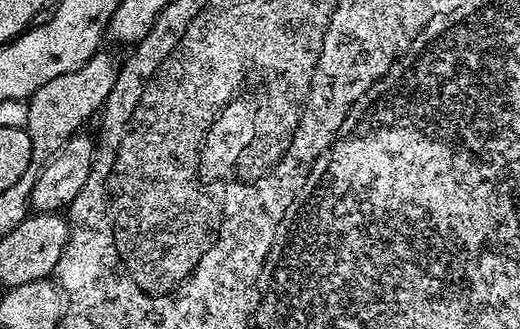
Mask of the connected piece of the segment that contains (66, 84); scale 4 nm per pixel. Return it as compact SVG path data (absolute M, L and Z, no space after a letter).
M107 49L93 53L90 61L70 73L62 73L62 77L54 77L54 81L46 81L42 89L35 91L27 100L28 123L26 130L32 139L32 162L40 165L56 152L80 130L79 127L103 108L110 97L110 89L114 89L114 81L118 81L121 60L115 59Z

